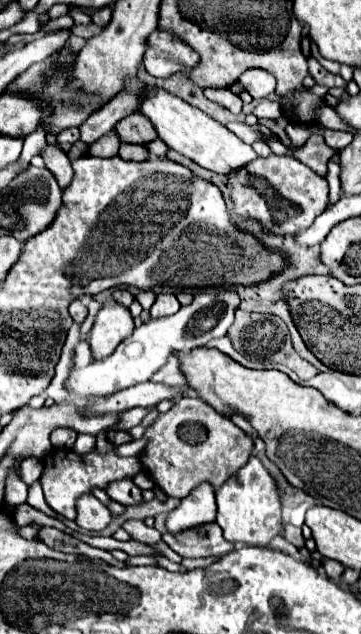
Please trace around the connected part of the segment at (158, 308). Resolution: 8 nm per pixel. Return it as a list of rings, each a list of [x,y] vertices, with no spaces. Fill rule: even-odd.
[[[158,294],[154,306],[150,308],[152,318],[164,318],[170,314],[176,314],[180,310],[180,302],[176,300],[174,294]]]

